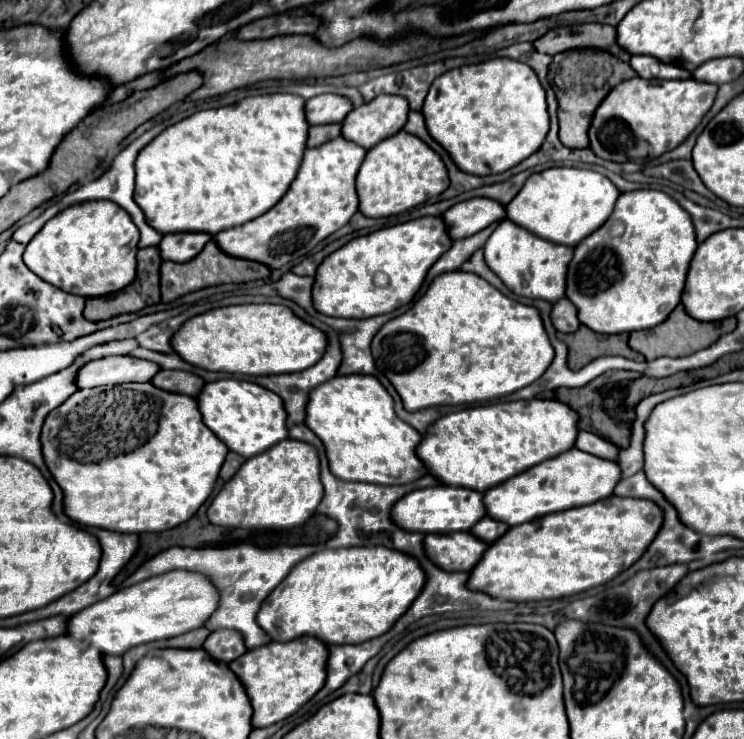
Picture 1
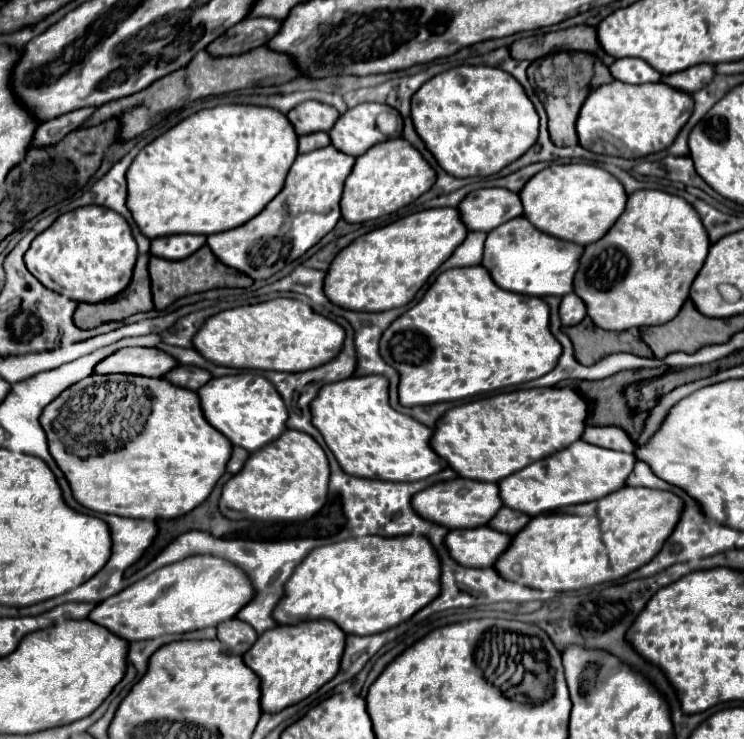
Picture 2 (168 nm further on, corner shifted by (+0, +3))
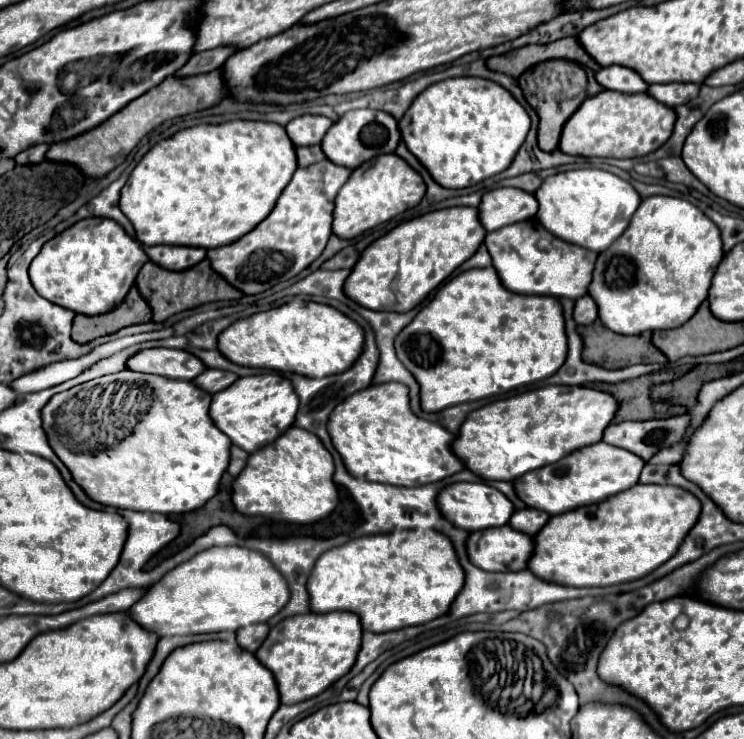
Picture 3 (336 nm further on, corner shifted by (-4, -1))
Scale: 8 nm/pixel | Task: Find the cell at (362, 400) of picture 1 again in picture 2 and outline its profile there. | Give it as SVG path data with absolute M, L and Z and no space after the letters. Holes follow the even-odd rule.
M350 376L340 382L330 382L320 388L316 402L312 402L312 424L324 436L326 446L334 452L342 470L352 476L378 478L390 482L414 482L428 478L448 464L430 448L432 428L416 422L414 418L396 412L388 402L388 380L384 376Z

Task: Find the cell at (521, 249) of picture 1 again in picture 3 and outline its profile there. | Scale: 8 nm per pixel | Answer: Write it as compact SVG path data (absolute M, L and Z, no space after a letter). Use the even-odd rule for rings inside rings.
M536 218L516 222L496 232L490 232L484 244L492 256L494 268L502 284L518 294L540 294L556 298L566 296L572 300L582 298L588 292L594 262L598 258L598 254L592 250L556 238Z

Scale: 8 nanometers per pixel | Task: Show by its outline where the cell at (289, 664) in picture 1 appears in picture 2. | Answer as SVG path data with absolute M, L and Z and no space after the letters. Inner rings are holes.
M328 620L300 622L298 626L276 626L242 656L244 664L260 678L262 712L280 712L320 690L338 672L344 652L344 632Z

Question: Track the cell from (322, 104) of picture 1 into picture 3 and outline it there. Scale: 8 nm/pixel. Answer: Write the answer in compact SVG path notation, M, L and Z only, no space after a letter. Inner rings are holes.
M298 116L286 124L286 134L294 146L320 144L332 122L326 116Z

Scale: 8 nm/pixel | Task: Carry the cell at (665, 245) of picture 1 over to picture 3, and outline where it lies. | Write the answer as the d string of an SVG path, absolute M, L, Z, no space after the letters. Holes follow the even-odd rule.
M648 196L642 200L640 208L634 212L632 216L632 222L630 226L626 228L626 232L604 252L600 252L598 260L596 260L596 268L594 268L594 278L592 278L592 284L588 288L588 294L596 300L598 304L598 316L600 320L604 322L606 328L610 328L612 332L618 332L618 334L642 334L646 330L670 330L670 328L678 328L682 324L686 324L698 310L698 306L706 300L708 296L708 290L710 290L710 282L716 274L716 268L718 264L722 262L724 258L724 250L722 250L722 240L720 240L720 230L716 230L716 224L706 218L696 206L692 206L690 202L682 200L682 198L672 198L672 196Z

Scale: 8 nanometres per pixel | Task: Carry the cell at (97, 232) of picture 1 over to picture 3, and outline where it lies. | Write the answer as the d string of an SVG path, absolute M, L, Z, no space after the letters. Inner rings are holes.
M86 218L42 246L40 254L30 264L30 282L36 288L36 292L52 304L74 310L76 314L98 316L116 308L124 300L144 262L148 262L144 248L140 246L140 242L132 240L120 224L108 218Z

